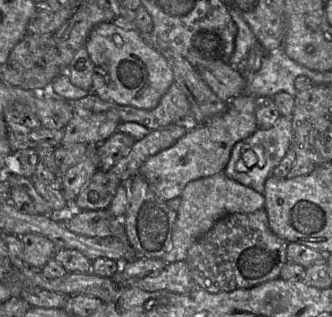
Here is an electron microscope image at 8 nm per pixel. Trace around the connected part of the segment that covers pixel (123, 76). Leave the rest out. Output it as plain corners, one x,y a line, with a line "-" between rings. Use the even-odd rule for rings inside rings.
114,21
101,23
92,29
84,47
95,66
92,92
104,101
150,110
157,107
174,83
165,57
147,44
137,30
127,30

